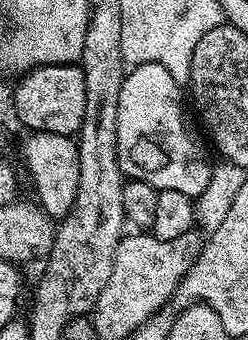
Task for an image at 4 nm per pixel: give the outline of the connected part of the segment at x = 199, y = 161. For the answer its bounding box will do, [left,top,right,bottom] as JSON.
[117,64,213,196]

